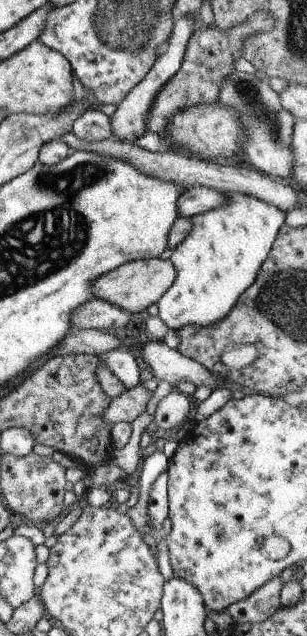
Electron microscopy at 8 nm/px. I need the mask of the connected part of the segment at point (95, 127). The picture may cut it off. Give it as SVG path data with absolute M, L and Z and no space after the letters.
M97 108L84 110L71 125L79 140L100 141L111 136L110 118Z

